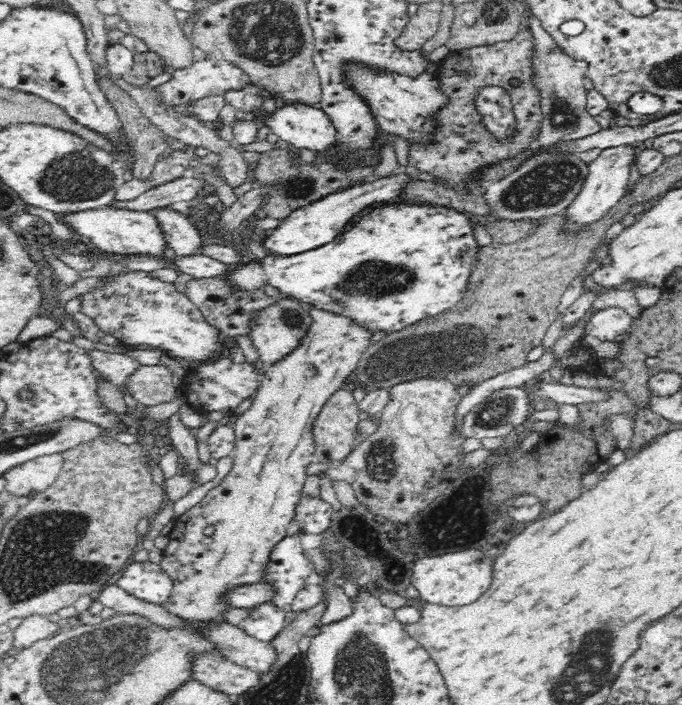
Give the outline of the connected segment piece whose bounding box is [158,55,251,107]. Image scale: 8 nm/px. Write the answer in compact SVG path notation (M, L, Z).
M208 55L204 61L196 61L191 66L176 70L172 80L160 85L158 91L162 95L164 105L176 107L185 103L191 105L191 102L208 96L224 95L230 90L242 90L250 83L250 77L240 67L226 60L216 60Z

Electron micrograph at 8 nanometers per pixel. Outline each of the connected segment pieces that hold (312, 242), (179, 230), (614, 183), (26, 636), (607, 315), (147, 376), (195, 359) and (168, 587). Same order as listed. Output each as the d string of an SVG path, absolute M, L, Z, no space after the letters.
M402 171L394 172L387 177L377 178L374 182L354 184L350 188L327 194L307 206L294 210L286 219L282 220L279 226L265 235L264 244L272 255L280 257L293 257L294 255L314 250L319 246L324 246L328 242L332 242L355 215L363 209L375 206L378 203L386 203L397 200L412 181L420 181L412 179Z
M166 207L154 210L152 214L158 219L166 242L174 250L176 257L184 258L201 254L204 242L187 216Z
M616 146L602 150L601 154L591 163L586 164L588 174L582 190L578 193L572 206L566 210L567 230L584 227L601 220L604 214L620 201L620 198L626 193L628 186L628 177L630 176L630 166L635 162L636 154L640 148L637 146Z
M30 616L22 620L22 624L13 630L12 652L18 652L28 648L32 646L34 642L50 638L59 631L59 625L50 622L45 616Z
M610 306L590 316L590 320L584 324L584 335L595 336L601 341L614 341L616 336L629 332L633 320L634 318L623 309Z
M142 366L129 376L127 384L139 405L156 406L177 396L172 370L168 366Z
M132 271L128 274L118 275L115 279L102 277L103 285L78 296L81 300L80 311L96 321L104 331L119 339L120 345L131 348L137 344L162 348L171 357L177 356L186 367L208 364L220 360L229 349L234 346L232 339L217 326L210 324L203 312L196 306L184 292L179 292L173 283L160 281L144 271Z
M149 561L131 563L118 580L118 587L127 594L157 605L167 602L173 586L172 578L158 564Z

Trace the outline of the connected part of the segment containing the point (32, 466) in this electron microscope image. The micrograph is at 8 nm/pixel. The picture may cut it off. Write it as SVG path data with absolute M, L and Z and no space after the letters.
M58 453L42 455L38 458L23 462L22 464L7 470L5 477L5 489L8 492L28 499L35 493L42 493L61 473L65 460Z

